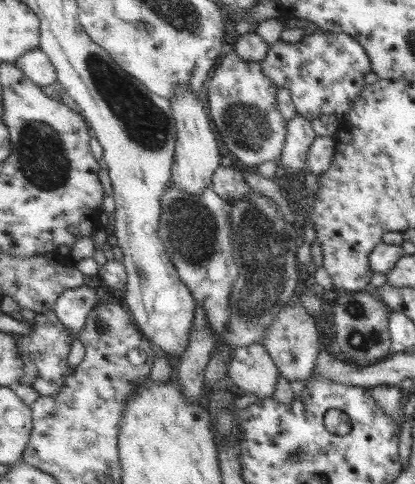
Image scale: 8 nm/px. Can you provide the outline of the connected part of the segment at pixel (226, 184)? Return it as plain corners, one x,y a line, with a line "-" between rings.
233,165
217,168
213,176
212,188
225,200
233,202
249,194
259,194
253,192
245,182
242,170
233,169

